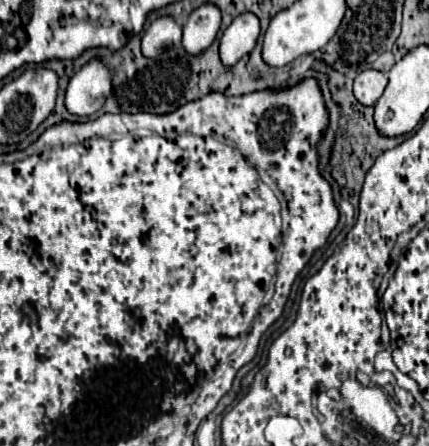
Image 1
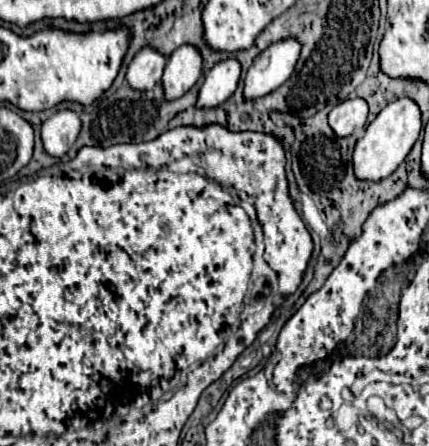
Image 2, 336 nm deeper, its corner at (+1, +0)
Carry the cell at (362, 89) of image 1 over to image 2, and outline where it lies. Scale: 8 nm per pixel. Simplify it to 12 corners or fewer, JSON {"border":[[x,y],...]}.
{"border":[[348,99],[328,115],[338,137],[350,137],[366,125],[364,99]]}

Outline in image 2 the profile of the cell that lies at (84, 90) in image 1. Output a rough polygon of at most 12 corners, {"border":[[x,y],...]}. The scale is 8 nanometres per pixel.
{"border":[[58,111],[42,123],[50,157],[64,157],[80,133],[80,117]]}

